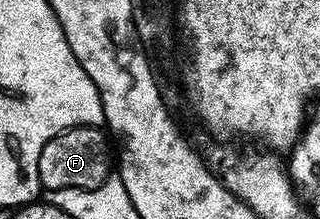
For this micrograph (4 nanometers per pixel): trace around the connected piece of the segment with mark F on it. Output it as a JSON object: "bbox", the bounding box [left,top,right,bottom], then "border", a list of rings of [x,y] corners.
{"bbox":[37,125,113,191],"border":[[[80,125],[78,129],[66,129],[58,133],[41,151],[41,159],[37,163],[39,172],[39,184],[44,190],[54,191],[57,189],[95,189],[102,181],[106,181],[113,173],[113,145],[108,134],[102,128],[89,125]]]}

